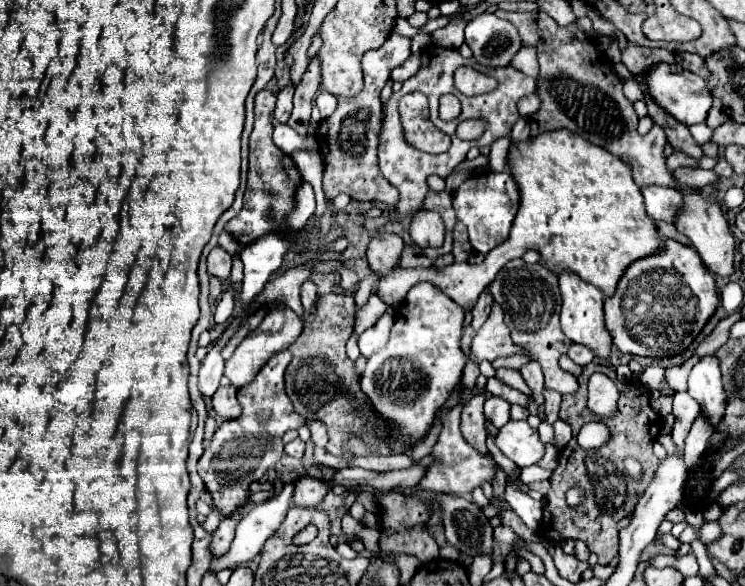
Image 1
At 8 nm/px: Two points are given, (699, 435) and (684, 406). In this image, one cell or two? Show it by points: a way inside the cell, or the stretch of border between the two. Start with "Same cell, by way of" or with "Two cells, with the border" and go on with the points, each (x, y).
Two cells, with the border (689, 433), (690, 428), (693, 426), (693, 423), (698, 419), (698, 416), (702, 414)

